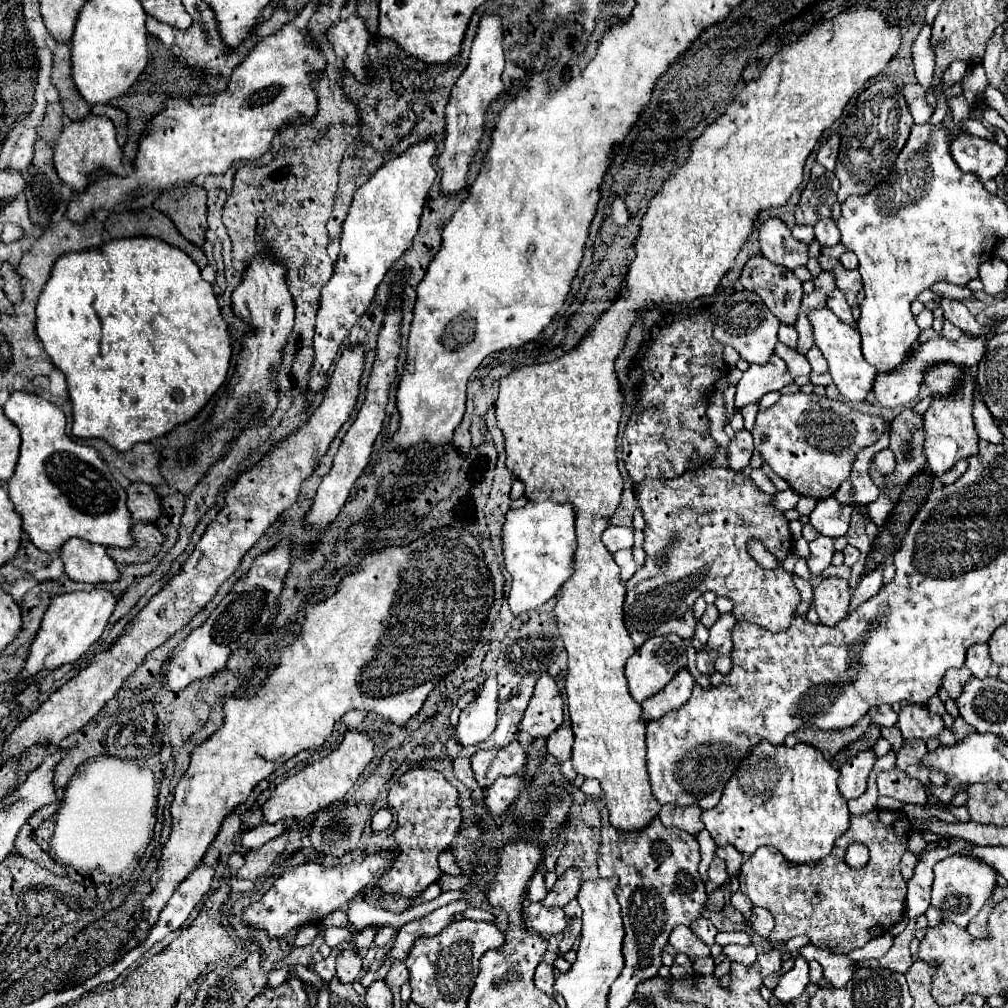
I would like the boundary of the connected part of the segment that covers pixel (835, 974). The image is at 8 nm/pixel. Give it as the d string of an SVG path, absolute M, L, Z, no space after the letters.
M813 945L803 947L801 949L801 957L805 957L807 961L811 961L811 959L819 961L823 965L825 981L831 987L845 987L845 983L853 977L855 969L857 969L857 963L851 961L849 957L845 957L845 955L833 955L829 951L813 947Z

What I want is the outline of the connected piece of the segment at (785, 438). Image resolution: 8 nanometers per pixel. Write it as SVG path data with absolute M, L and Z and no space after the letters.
M799 391L781 395L773 407L759 411L751 433L763 461L769 463L793 491L815 499L827 499L853 471L855 455L873 445L881 437L885 425L887 421L879 415L867 415L851 409L847 403Z

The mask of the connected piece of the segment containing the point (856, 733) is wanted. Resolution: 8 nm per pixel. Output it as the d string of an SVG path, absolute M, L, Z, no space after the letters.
M865 715L865 719L861 719L861 723L857 723L857 727L849 727L849 731L817 731L813 727L795 731L793 735L789 735L785 739L785 745L793 747L797 743L809 743L817 749L821 749L827 757L833 757L835 753L839 753L841 749L845 749L849 743L857 741L867 727L871 725L871 717Z

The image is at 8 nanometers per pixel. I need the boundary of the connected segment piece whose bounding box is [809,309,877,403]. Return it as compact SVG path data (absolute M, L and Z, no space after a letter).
M817 309L817 311L809 311L809 319L813 325L813 337L815 337L815 345L821 349L823 357L829 363L829 375L833 377L833 383L837 385L839 393L849 399L849 401L867 401L867 393L873 387L877 369L873 365L869 365L861 353L861 337L859 331L855 327L849 327L847 323L841 323L837 319L837 315L833 315L833 311L829 309Z

